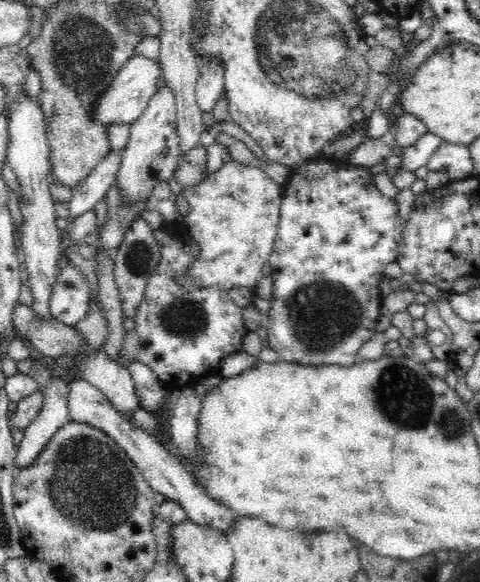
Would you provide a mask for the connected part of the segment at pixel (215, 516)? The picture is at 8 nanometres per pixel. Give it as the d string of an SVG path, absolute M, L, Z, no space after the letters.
M81 378L71 379L68 381L68 387L70 421L86 423L103 429L111 438L114 438L127 456L137 465L154 492L163 494L166 500L180 504L188 518L195 524L210 526L224 533L231 528L231 522L237 518L236 514L226 506L217 504L209 498L209 495L196 483L184 460L171 455L165 449L165 444L161 443L159 439L125 419L112 407L109 399L90 382Z

